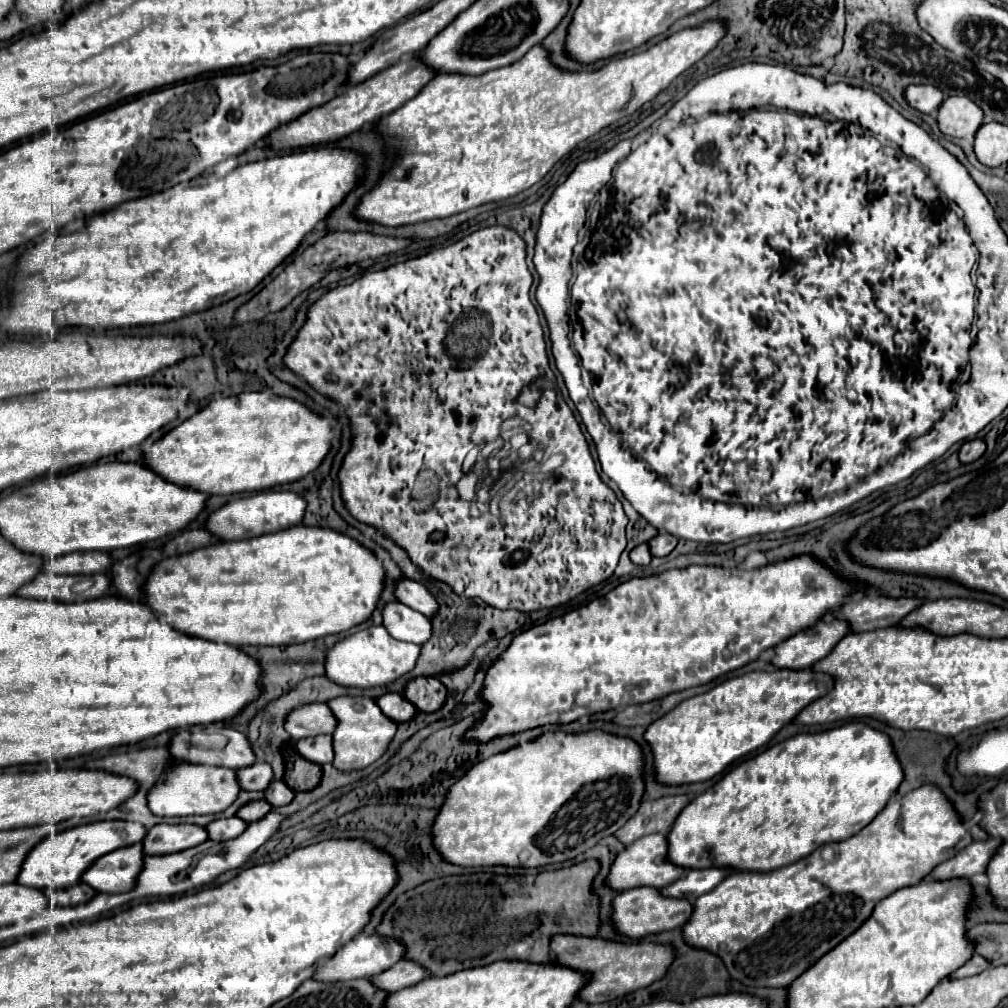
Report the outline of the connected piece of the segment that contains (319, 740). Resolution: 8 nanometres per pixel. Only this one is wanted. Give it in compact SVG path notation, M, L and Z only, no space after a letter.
M317 735L309 739L299 739L295 741L295 749L309 761L323 765L333 761L333 745L331 745L331 735Z

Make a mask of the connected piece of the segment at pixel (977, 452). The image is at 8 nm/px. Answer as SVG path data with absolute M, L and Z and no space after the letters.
M973 439L973 441L967 441L967 443L961 445L961 449L959 449L959 461L961 461L961 463L973 463L973 461L977 461L983 453L985 453L985 441Z

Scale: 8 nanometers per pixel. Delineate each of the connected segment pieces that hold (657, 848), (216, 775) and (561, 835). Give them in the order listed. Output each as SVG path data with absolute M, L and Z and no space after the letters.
M657 833L657 835L647 835L647 837L641 837L637 839L637 843L625 847L617 859L613 861L611 865L611 871L605 879L605 885L617 893L625 891L625 889L635 889L635 887L655 887L655 889L663 889L667 887L669 883L677 881L683 873L687 873L685 869L681 867L675 867L667 861L667 839L665 835Z
M173 761L173 767L161 775L161 783L149 791L149 809L161 817L185 817L185 815L209 815L225 811L239 795L235 771L227 767L205 767L193 763Z
M555 731L551 735L543 735L535 741L529 743L519 743L517 747L497 753L477 765L473 765L457 783L453 783L447 791L447 797L435 817L433 823L433 847L437 847L437 853L453 865L459 867L495 867L495 865L505 865L505 867L527 867L527 869L537 869L543 865L555 865L563 863L569 859L575 859L577 855L585 853L587 849L595 847L599 839L613 835L617 829L621 829L637 811L641 805L641 795L643 795L643 779L641 779L641 767L643 767L643 755L637 743L631 739L621 739L603 731L589 731L589 733L563 733Z

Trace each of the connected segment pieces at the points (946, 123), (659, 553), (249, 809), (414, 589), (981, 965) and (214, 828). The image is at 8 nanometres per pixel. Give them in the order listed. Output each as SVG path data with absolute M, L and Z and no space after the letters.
M947 97L937 111L937 123L947 137L971 139L983 123L983 111L969 97Z
M659 533L659 535L655 535L655 537L649 541L651 555L653 555L653 557L665 557L665 555L669 555L669 553L675 549L677 541L679 541L679 539L673 537L673 535L669 535L669 533Z
M261 799L261 801L251 801L251 803L243 805L243 807L237 811L237 815L251 815L253 819L255 819L255 815L257 815L257 819L263 819L269 811L271 811L271 805L269 805L265 799Z
M407 577L399 579L395 583L395 597L397 601L401 601L403 605L419 611L419 613L425 613L427 617L433 617L435 611L437 611L437 601L435 597L417 581L411 581Z
M973 955L963 967L959 967L957 971L953 971L953 975L949 975L951 979L959 979L959 977L967 977L967 975L977 975L981 971L985 971L989 967L989 963L985 959L981 959L979 955Z
M229 817L229 819L217 819L211 821L205 829L209 831L209 839L213 841L229 841L237 835L241 835L241 831L245 831L247 823L239 817Z

